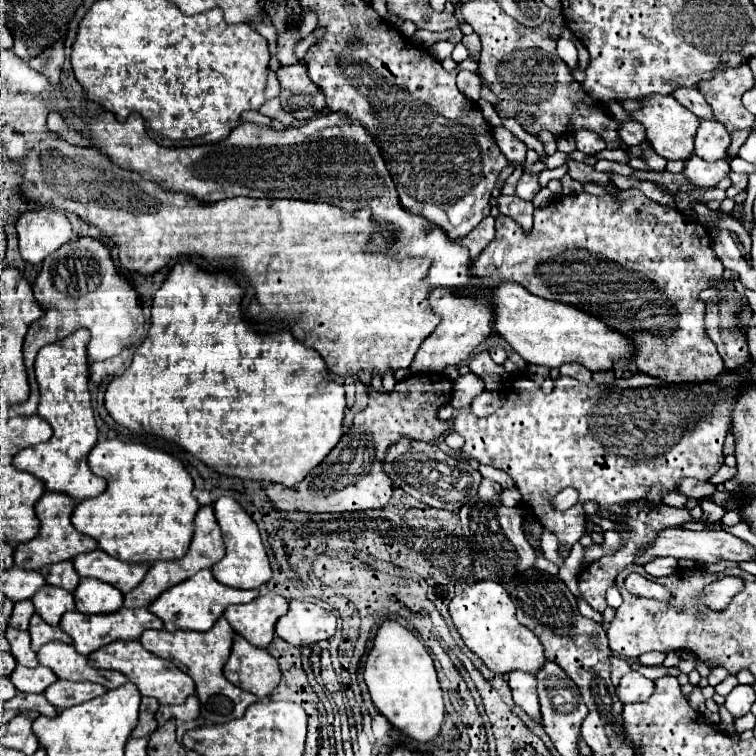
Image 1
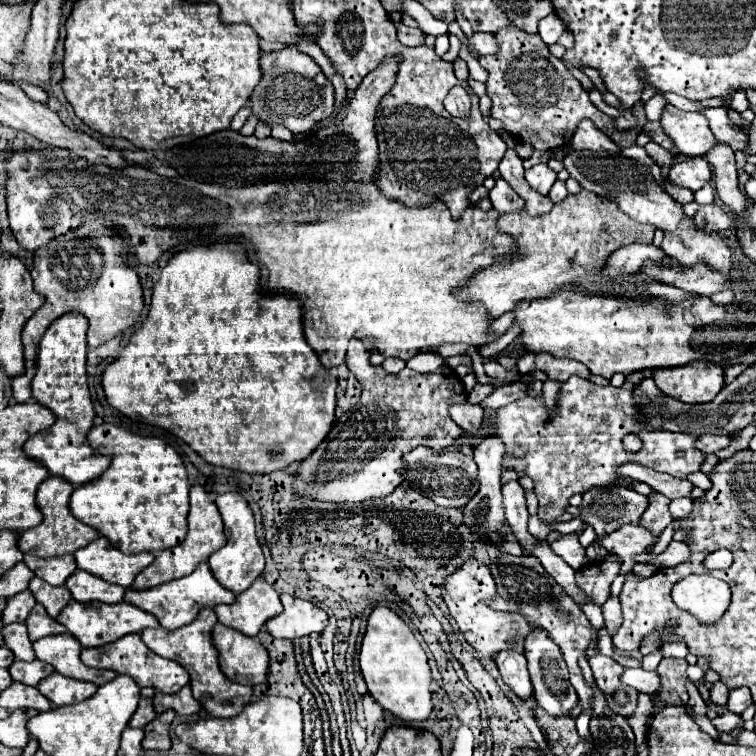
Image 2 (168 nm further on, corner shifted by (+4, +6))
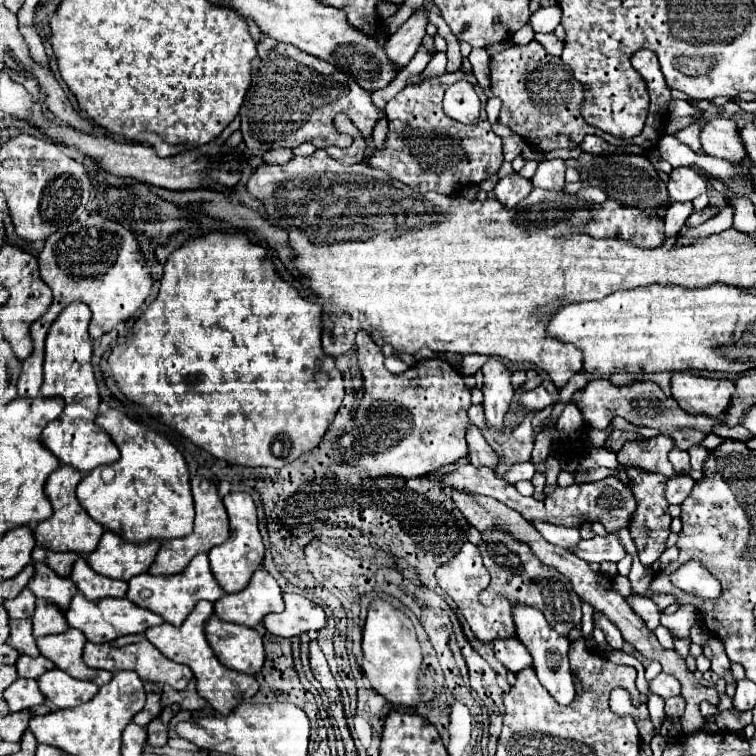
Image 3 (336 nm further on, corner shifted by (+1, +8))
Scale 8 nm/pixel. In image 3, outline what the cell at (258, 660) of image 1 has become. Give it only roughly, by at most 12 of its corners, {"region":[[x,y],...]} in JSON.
{"region":[[219,620],[205,636],[219,662],[257,674],[265,662],[257,630]]}

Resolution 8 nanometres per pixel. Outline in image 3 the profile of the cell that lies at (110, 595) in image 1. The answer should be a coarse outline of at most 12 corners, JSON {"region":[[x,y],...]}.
{"region":[[81,556],[71,580],[87,600],[125,596],[127,582],[97,574]]}

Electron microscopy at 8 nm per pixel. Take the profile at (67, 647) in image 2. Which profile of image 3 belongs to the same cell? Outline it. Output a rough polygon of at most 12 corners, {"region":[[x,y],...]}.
{"region":[[77,628],[41,636],[45,658],[77,680],[107,684],[113,674],[89,668],[81,650],[87,638]]}

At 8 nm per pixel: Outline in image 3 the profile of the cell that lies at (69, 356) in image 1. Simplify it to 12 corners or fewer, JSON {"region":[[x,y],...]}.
{"region":[[71,302],[45,344],[43,396],[65,410],[43,444],[79,472],[119,460],[95,424],[99,388],[87,326]]}

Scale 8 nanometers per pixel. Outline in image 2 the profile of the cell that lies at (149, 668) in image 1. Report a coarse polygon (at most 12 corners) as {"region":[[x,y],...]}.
{"region":[[138,634],[82,648],[92,668],[132,676],[138,686],[176,694],[190,682],[174,660]]}

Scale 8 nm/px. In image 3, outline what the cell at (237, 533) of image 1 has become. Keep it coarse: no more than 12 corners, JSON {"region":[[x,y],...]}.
{"region":[[245,492],[223,498],[231,536],[211,548],[219,586],[247,586],[263,564],[257,510]]}

